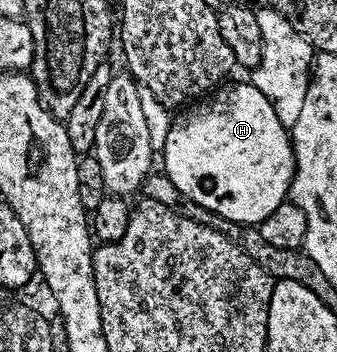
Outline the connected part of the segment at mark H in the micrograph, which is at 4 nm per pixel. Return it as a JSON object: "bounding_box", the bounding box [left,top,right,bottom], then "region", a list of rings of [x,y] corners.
{"bounding_box":[161,81,295,225],"region":[[[249,81],[235,83],[232,87],[223,85],[206,101],[199,101],[191,111],[191,116],[182,123],[177,117],[171,119],[171,127],[161,148],[163,166],[161,171],[177,186],[181,193],[198,205],[231,222],[242,225],[257,225],[277,209],[288,198],[291,178],[295,175],[295,151],[291,148],[288,128],[277,121],[269,97],[261,93]]]}

